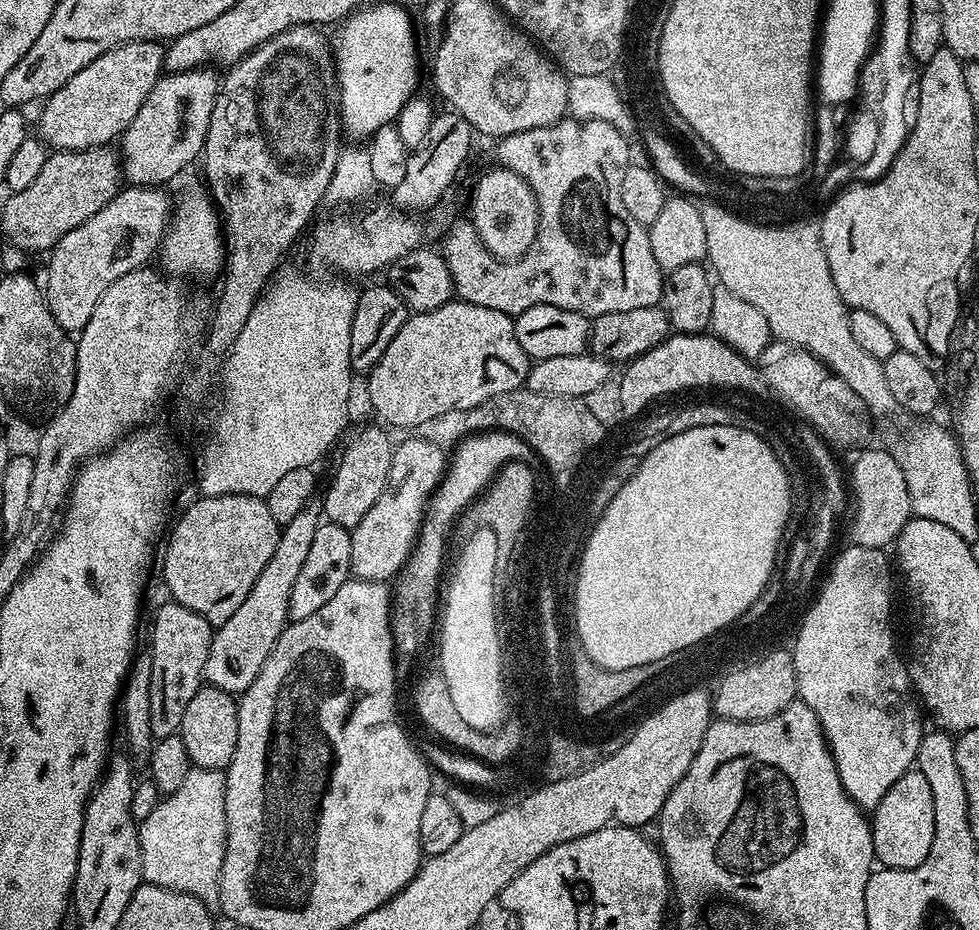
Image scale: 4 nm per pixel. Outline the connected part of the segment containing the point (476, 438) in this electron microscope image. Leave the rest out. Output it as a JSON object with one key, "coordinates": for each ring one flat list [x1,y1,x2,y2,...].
{"coordinates":[[479,432,473,436,464,437,456,445,450,459,447,461,446,471,444,477,440,479,440,485,436,487,434,494,428,500,428,510,426,513,428,556,418,557,419,555,417,555,394,580,394,591,392,592,392,646,395,652,394,659,396,661,397,677,404,678,404,675,415,666,415,652,427,642,428,635,431,632,433,635,434,629,437,627,438,601,442,596,442,577,446,572,444,559,448,556,448,531,451,530,452,532,457,527,457,521,460,519,461,513,480,498,481,493,488,488,489,484,492,483,492,480,502,471,504,466,516,461,520,461,521,464,534,464,537,459,535,450,529,444,522,442,522,438,518,438,509,432]]}

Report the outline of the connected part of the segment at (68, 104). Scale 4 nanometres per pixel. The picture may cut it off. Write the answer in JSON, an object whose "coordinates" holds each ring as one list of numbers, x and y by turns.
{"coordinates":[[135,40,120,44,117,48,106,50,90,66,78,70,66,86,62,86,53,96,47,97,44,109,40,112,40,132,39,135,46,141,47,147,61,152,77,152,87,148,102,148,113,143,112,139,123,137,124,131,134,122,134,114,142,110,142,102,154,90,154,86,162,73,164,67,163,43,154,40]]}

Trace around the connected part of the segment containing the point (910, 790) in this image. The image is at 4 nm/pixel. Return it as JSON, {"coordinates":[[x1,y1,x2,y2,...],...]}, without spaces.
{"coordinates":[[910,770,886,790,871,813,872,841,876,860,886,868,913,868,926,862,934,842,934,793,919,770]]}

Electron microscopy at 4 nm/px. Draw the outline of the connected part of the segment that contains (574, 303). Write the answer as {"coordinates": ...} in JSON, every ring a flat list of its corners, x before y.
{"coordinates":[[571,118,499,137,495,141,495,163,501,168,509,168,530,186,540,211,538,230,528,253,509,262,488,253,488,247,480,241,471,219,464,218,450,225,444,236,442,255,450,270,455,295,467,304,509,314,545,304,581,312,589,318,614,314,614,310,638,310,642,306,659,305,666,291,665,273,654,258,654,250,650,250,647,227,634,222,622,203,622,174,626,174,630,163,628,138,610,122]]}

